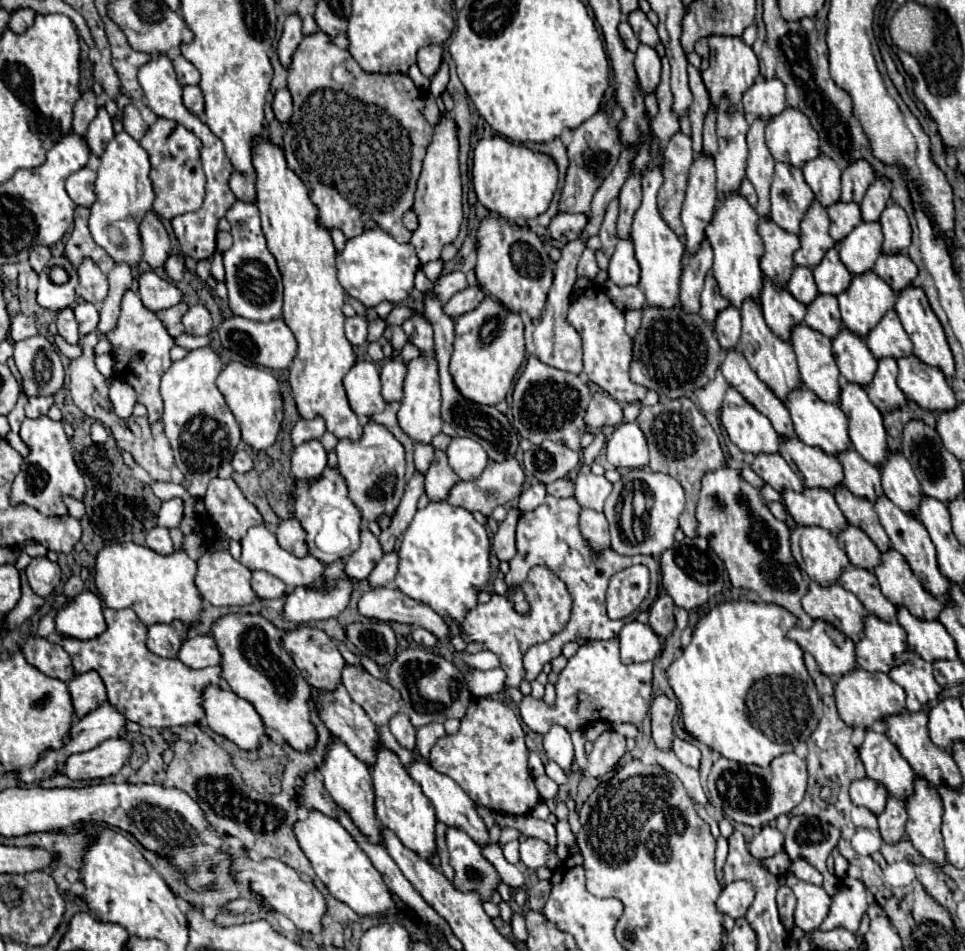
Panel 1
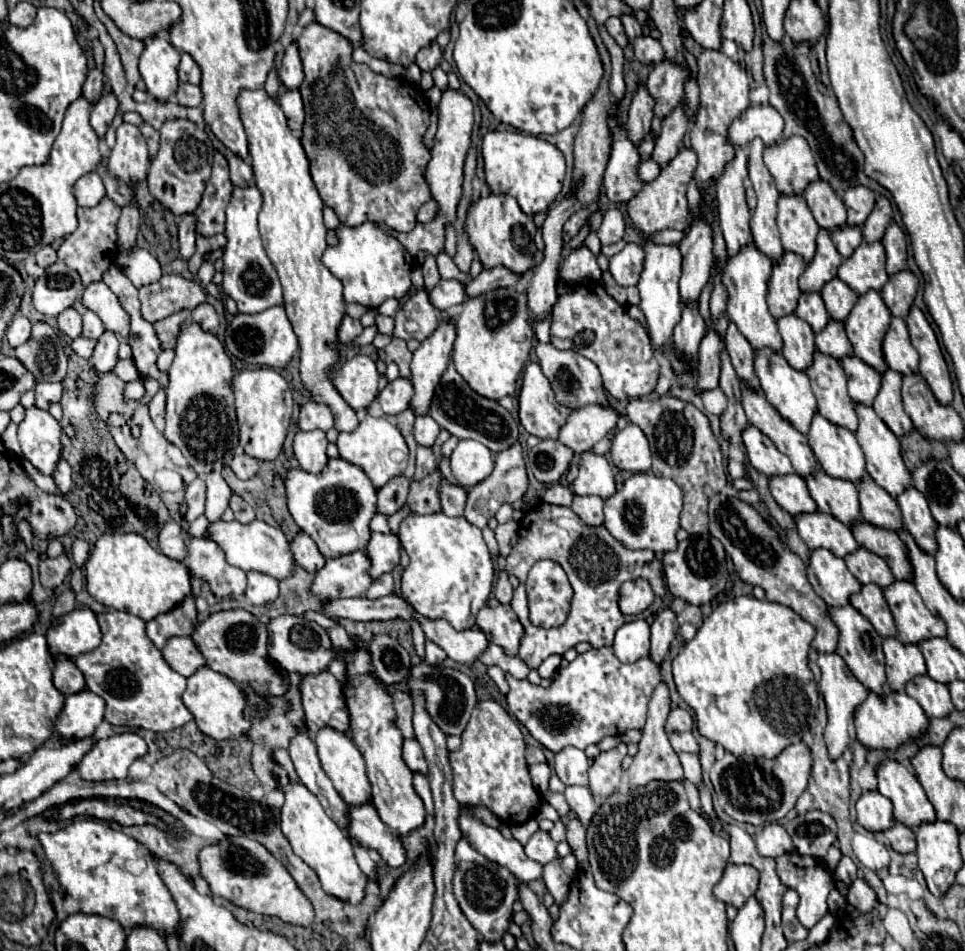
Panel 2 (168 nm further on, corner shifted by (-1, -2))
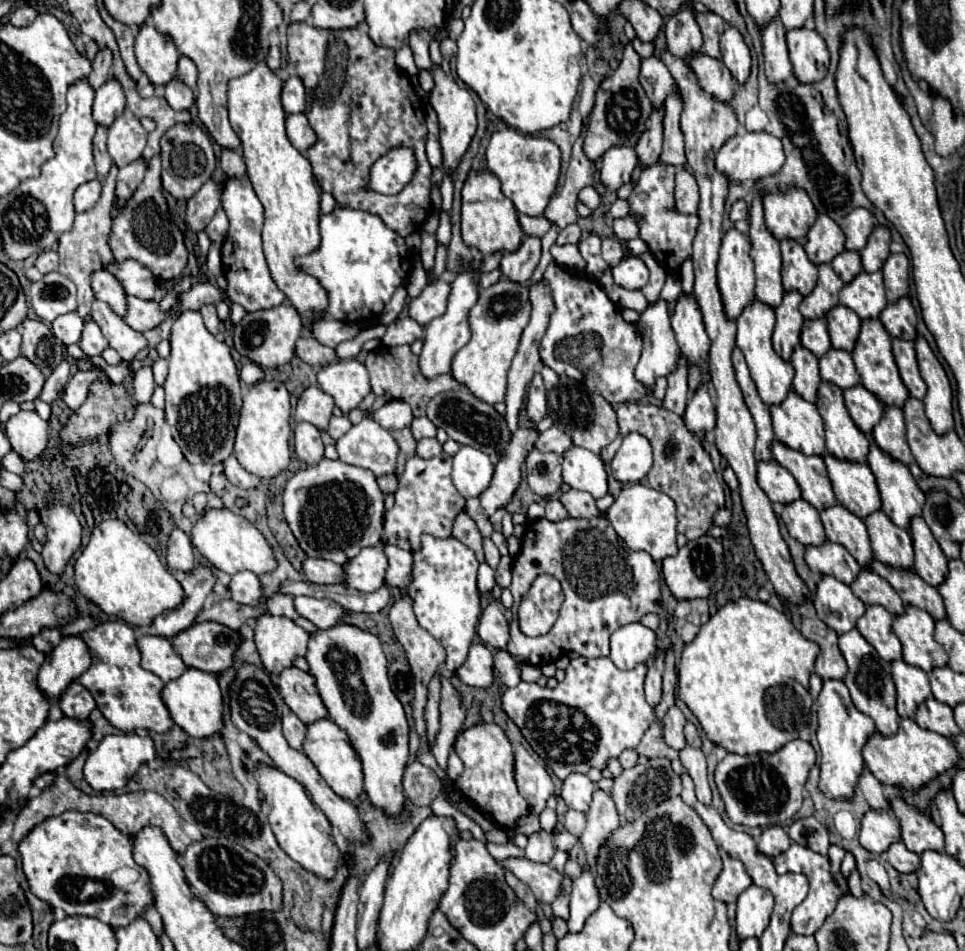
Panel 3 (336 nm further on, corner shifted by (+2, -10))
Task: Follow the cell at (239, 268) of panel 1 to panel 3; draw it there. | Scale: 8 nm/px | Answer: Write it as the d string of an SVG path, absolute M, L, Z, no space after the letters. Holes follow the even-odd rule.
M248 176L228 178L224 196L222 196L222 208L226 210L226 216L230 220L230 228L228 228L224 246L222 246L222 266L224 266L224 274L228 278L228 288L226 288L228 300L242 304L248 312L266 310L266 308L274 308L274 306L282 304L286 300L286 296L272 280L268 264L264 260L264 252L262 252L260 230L262 230L262 222L264 222L264 218L262 218L264 208L260 204L258 196L254 194Z

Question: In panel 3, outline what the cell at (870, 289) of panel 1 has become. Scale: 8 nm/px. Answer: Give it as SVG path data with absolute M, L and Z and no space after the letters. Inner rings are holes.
M864 320L860 336L856 340L856 348L852 352L852 360L860 374L862 386L868 392L872 392L884 406L898 404L898 408L902 408L902 404L906 402L906 396L910 396L910 392L908 392L906 384L902 384L902 378L898 376L898 366L894 364L894 354L890 352L890 348L892 348L892 336L886 332L882 322L880 320Z

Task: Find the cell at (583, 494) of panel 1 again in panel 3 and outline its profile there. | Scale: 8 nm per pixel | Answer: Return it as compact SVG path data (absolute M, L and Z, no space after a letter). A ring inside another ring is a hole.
M572 446L564 452L562 478L570 488L584 490L594 498L602 498L608 492L604 462L590 450Z

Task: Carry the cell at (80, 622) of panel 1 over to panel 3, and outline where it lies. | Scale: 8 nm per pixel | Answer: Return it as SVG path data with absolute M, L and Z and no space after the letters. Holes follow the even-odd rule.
M66 636L54 652L46 656L38 674L38 688L46 692L48 700L54 700L62 696L66 684L72 684L82 672L86 672L90 662L90 652L84 640L80 636Z

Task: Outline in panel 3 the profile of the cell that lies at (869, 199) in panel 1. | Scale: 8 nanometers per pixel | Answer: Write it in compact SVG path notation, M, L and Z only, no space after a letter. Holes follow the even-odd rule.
M876 226L874 232L870 234L870 238L868 238L866 248L860 252L864 272L876 272L876 270L882 268L882 264L890 256L888 246L890 246L890 232L888 232L888 228Z

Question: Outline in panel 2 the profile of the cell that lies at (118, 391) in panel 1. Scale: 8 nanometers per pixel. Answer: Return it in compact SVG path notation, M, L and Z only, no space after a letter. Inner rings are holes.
M127 382L123 388L123 398L125 400L139 400L145 394L145 388L141 382Z

